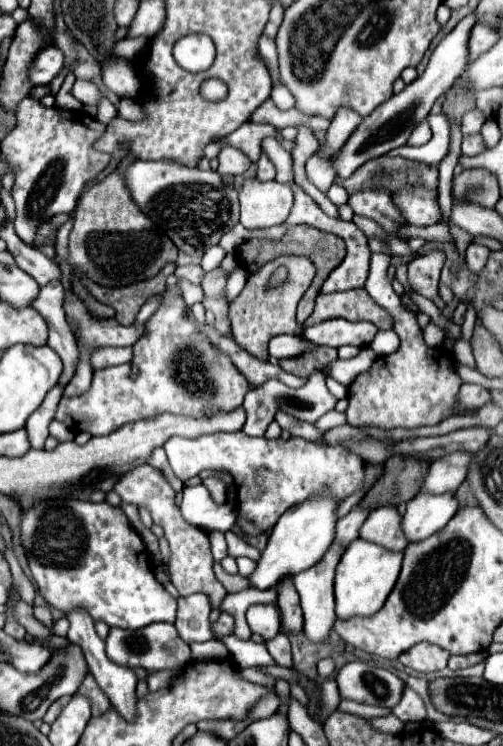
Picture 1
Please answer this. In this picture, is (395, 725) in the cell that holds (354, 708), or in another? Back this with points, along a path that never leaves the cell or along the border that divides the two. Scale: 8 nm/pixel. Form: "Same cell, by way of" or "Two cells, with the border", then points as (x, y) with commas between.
Two cells, with the border (368, 719), (374, 717), (388, 716), (392, 713)

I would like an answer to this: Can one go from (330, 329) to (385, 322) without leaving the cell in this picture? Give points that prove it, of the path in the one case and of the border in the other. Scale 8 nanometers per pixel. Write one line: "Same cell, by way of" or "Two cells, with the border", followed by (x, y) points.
Two cells, with the border (306, 327), (328, 319), (340, 318), (353, 322), (369, 321), (377, 326), (378, 330)

